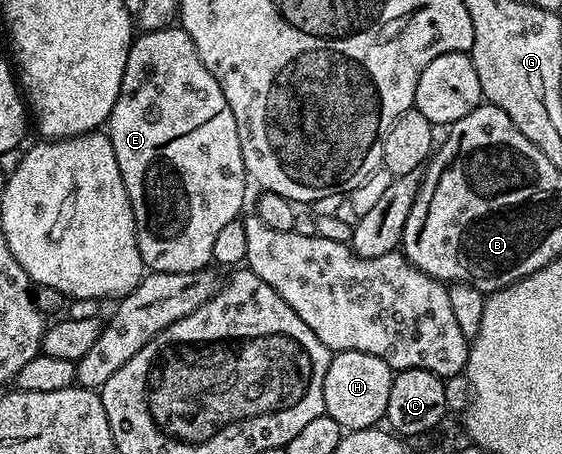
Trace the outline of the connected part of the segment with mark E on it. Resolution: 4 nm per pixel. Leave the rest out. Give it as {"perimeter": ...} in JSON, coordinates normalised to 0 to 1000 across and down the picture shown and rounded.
{"perimeter":[[[308,55],[285,66],[265,66],[249,73],[235,90],[212,209],[201,229],[201,247],[190,258],[187,278],[201,317],[201,344],[208,344],[208,370],[215,370],[215,396],[222,396],[222,414],[237,458],[244,546],[251,555],[256,588],[279,604],[286,599],[343,599],[363,593],[379,570],[379,535],[386,529],[386,518],[393,513],[393,502],[400,502],[400,493],[420,487],[434,469],[434,465],[431,467],[432,434],[440,427],[443,394],[436,352],[429,344],[429,308],[422,300],[422,264],[415,264],[407,220],[400,220],[400,203],[393,203],[393,185],[386,185],[386,176],[379,176],[379,159],[372,159],[372,150],[365,150],[365,141],[358,141],[358,123],[351,123],[351,106],[343,106],[343,88],[336,88],[336,79],[324,62]]]}

